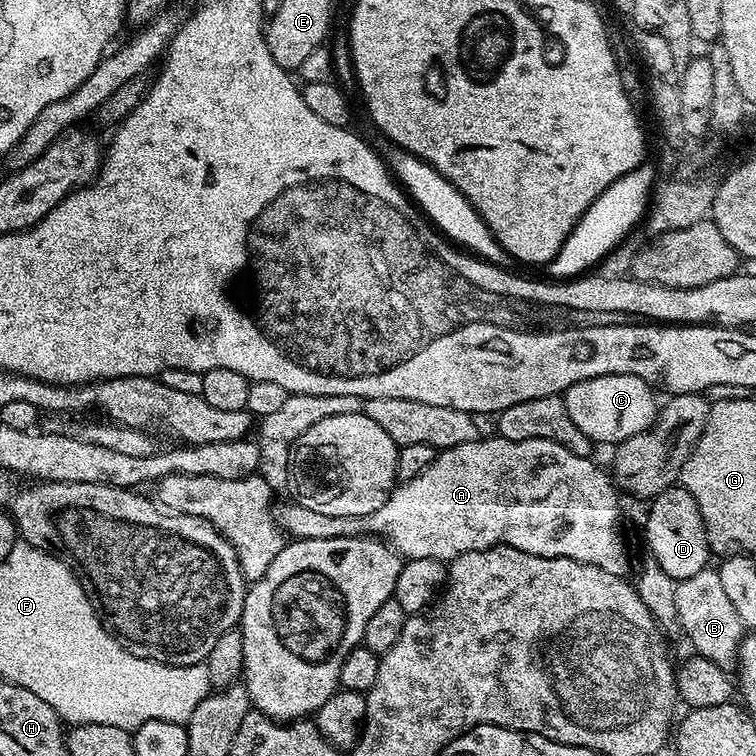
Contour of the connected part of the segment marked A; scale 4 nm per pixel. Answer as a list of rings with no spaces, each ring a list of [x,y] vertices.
[[[499,434],[491,435],[437,451],[434,462],[430,462],[422,474],[397,483],[386,502],[378,506],[374,514],[314,514],[314,510],[306,510],[306,506],[287,502],[281,508],[279,505],[278,523],[289,537],[298,540],[343,536],[383,538],[408,560],[434,558],[451,562],[470,550],[486,550],[505,544],[526,554],[538,554],[542,558],[570,558],[598,566],[598,570],[606,570],[606,574],[627,577],[633,571],[632,560],[628,557],[628,544],[620,529],[620,500],[616,497],[618,488],[613,477],[605,469],[604,473],[595,464],[595,459],[574,454],[558,442],[550,442],[546,438],[514,442]]]

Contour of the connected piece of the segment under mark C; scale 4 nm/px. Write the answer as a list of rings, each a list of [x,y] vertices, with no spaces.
[[[614,374],[613,376],[595,376],[589,380],[570,386],[563,393],[566,410],[570,410],[570,418],[574,418],[574,426],[586,434],[597,445],[621,444],[634,434],[642,434],[651,428],[658,415],[657,393],[653,385],[642,378],[630,374]]]

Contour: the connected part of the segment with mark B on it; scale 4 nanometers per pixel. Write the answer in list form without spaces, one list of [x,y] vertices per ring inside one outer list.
[[[711,567],[703,568],[694,578],[679,581],[676,586],[676,619],[678,628],[688,635],[693,644],[695,655],[705,656],[719,668],[732,670],[740,659],[740,644],[746,635],[742,618],[738,618],[738,610],[730,603],[726,590],[722,586],[719,571]]]

